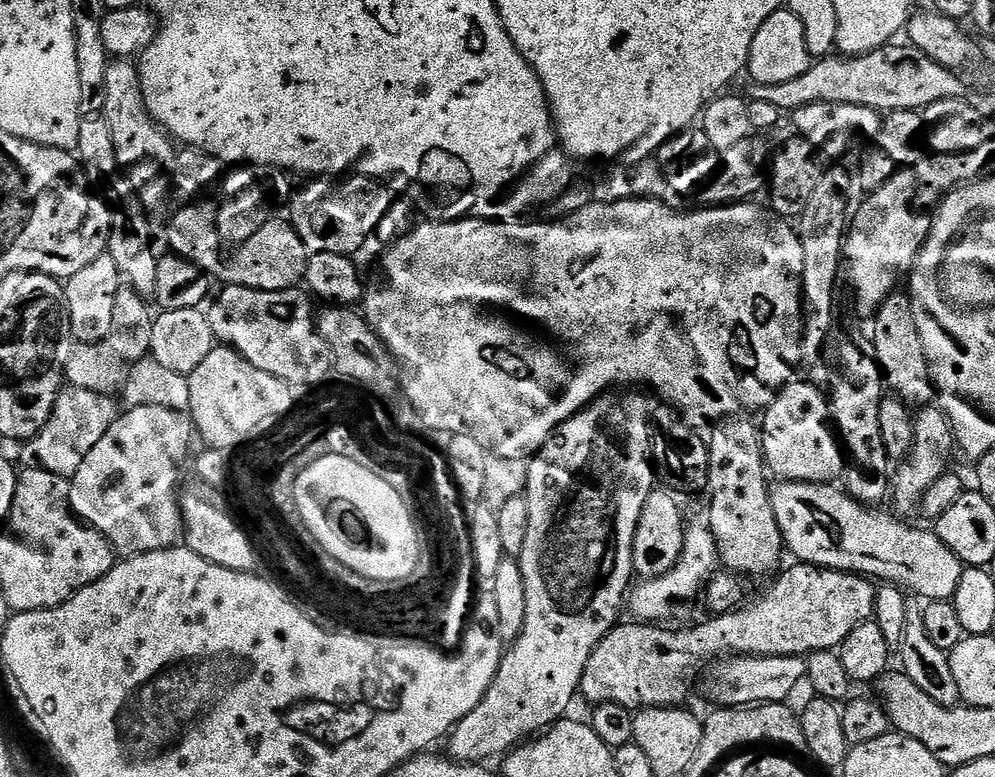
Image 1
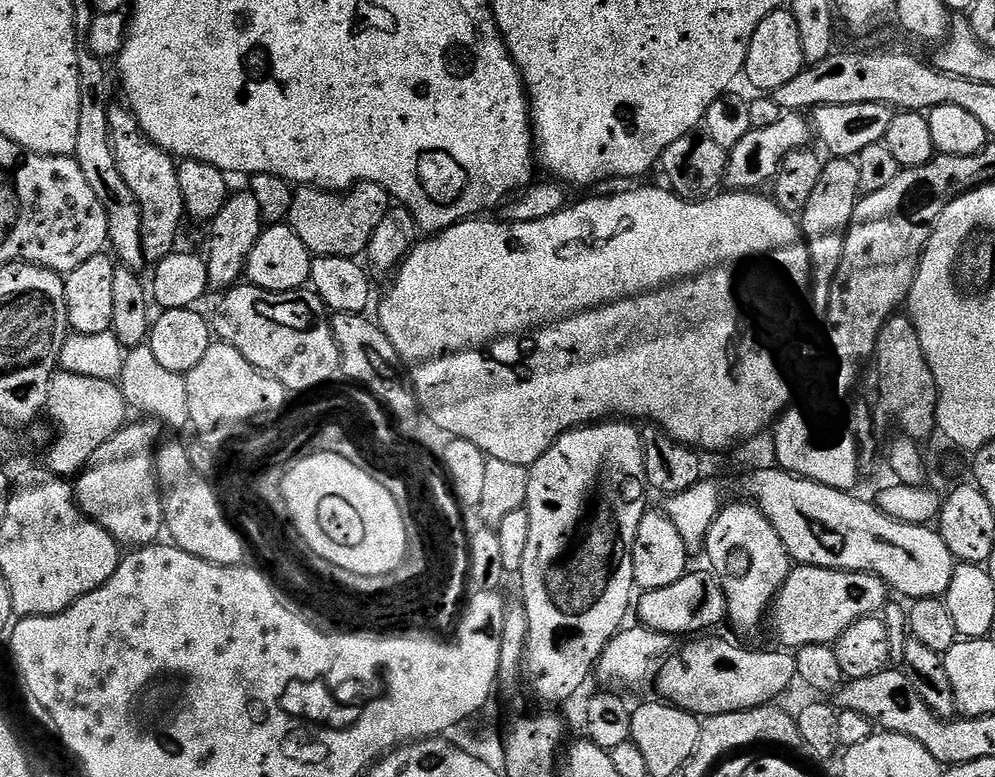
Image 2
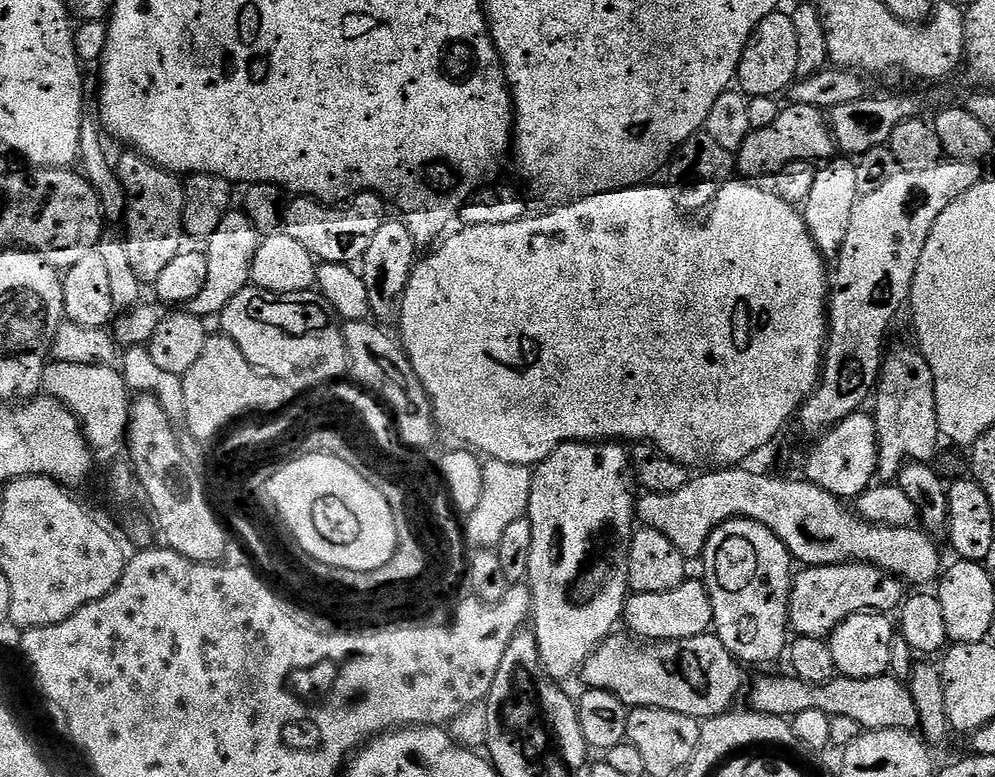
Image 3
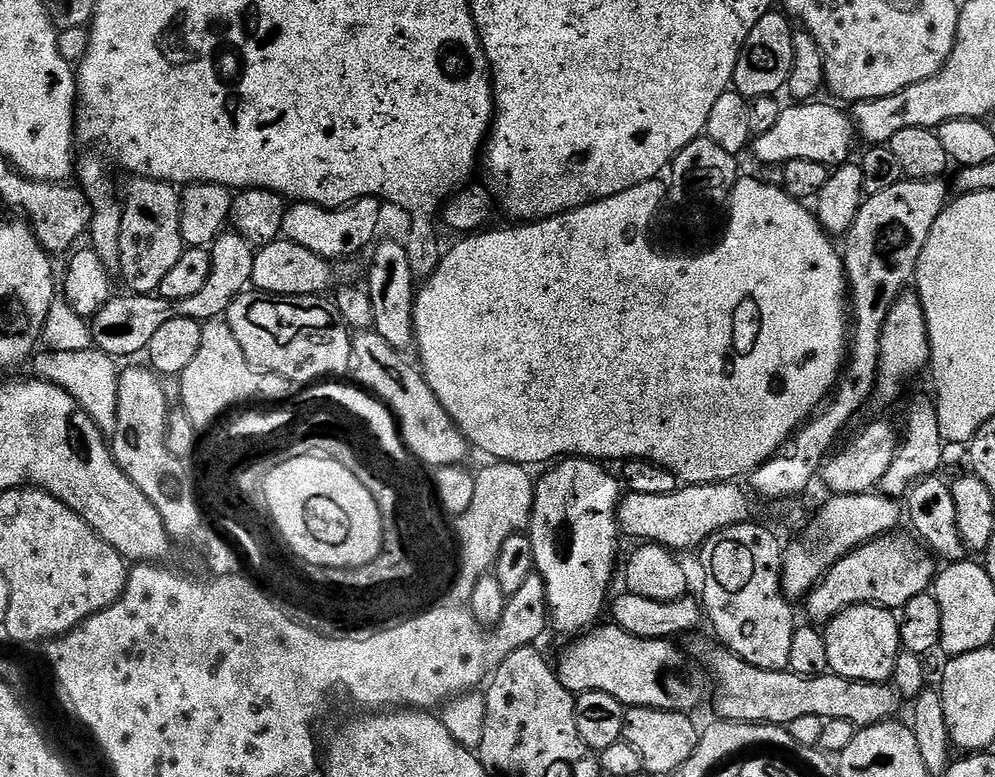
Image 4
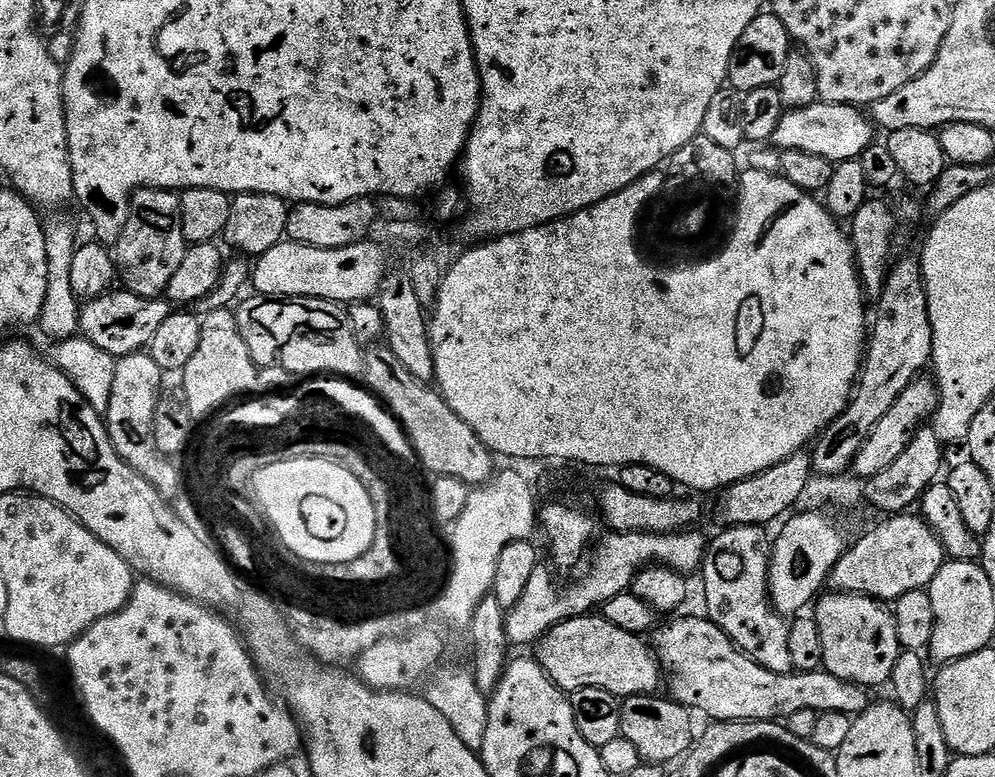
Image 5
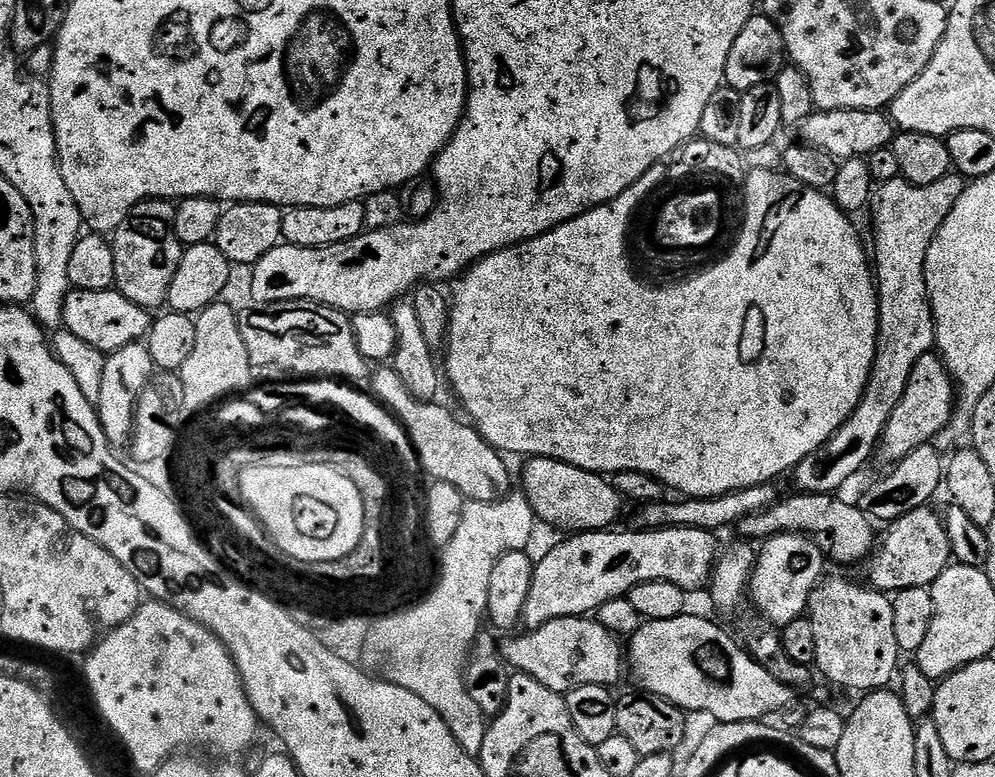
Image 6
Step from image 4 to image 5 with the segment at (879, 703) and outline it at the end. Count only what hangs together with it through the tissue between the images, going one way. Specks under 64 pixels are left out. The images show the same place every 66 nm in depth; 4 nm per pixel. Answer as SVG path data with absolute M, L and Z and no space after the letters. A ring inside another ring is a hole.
M681 615L679 618L676 619L680 619L681 620L676 620L673 622L673 624L668 624L665 626L664 629L662 629L663 627L661 627L659 629L659 631L657 631L655 633L656 636L656 644L654 643L654 653L655 653L655 657L658 659L659 663L660 663L660 667L661 669L663 669L663 671L666 673L666 680L667 683L670 682L672 683L672 692L670 692L670 696L671 699L675 700L676 703L678 704L683 704L685 708L691 710L694 708L697 708L698 710L704 710L706 712L707 715L712 716L713 721L758 721L758 720L767 720L767 721L777 721L777 722L787 722L787 720L790 718L790 714L798 714L798 710L814 710L815 712L821 713L821 712L837 712L838 714L846 714L847 716L850 717L857 717L860 715L860 713L864 712L865 710L868 709L869 703L870 703L870 692L869 689L866 689L864 687L862 687L862 685L860 684L855 684L854 682L846 682L845 680L843 680L842 678L834 678L834 674L830 674L829 672L825 672L823 670L819 671L819 672L791 672L790 674L774 674L773 672L771 672L770 670L766 670L765 668L763 668L762 666L758 666L758 662L754 662L753 660L750 659L750 657L748 655L746 655L744 652L741 652L739 648L737 648L736 643L730 639L729 636L727 636L723 630L721 630L720 627L718 627L717 624L714 623L714 621L705 618L703 615L700 616L684 616Z

